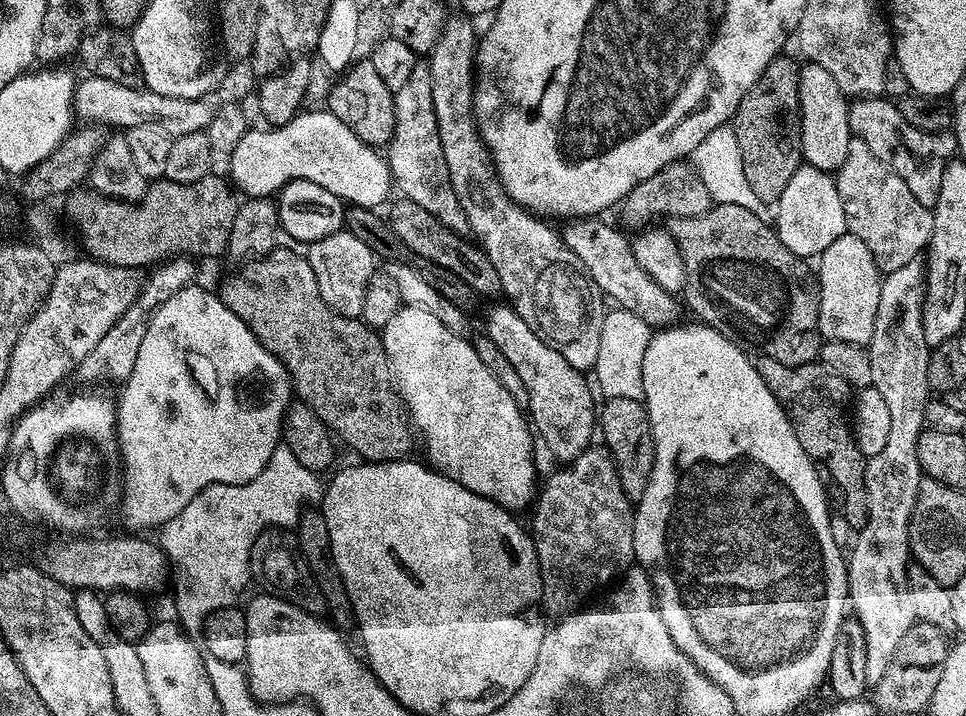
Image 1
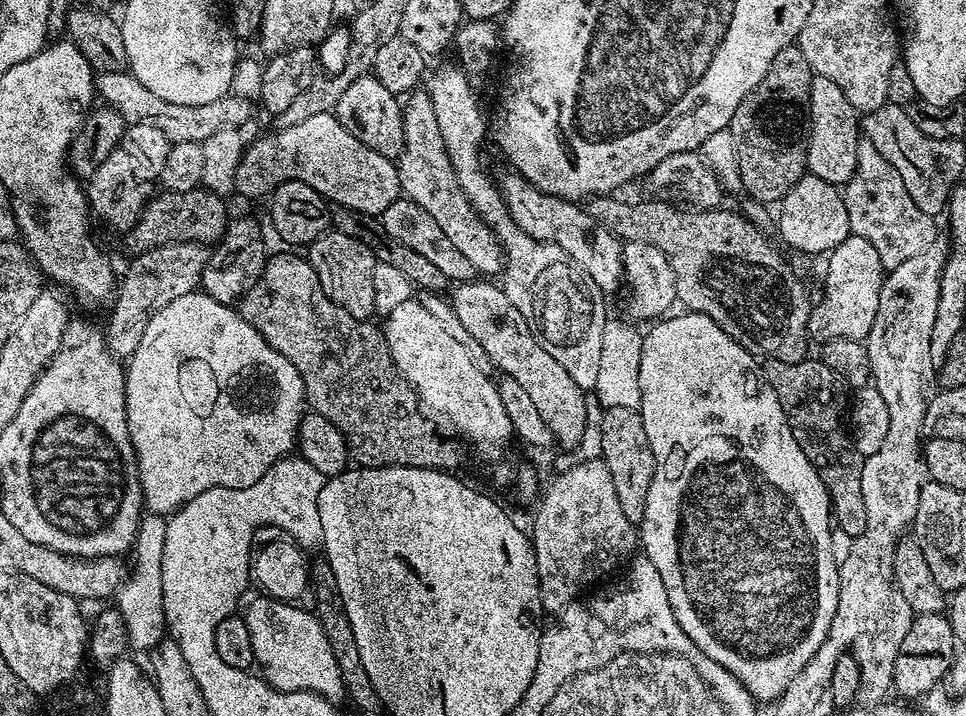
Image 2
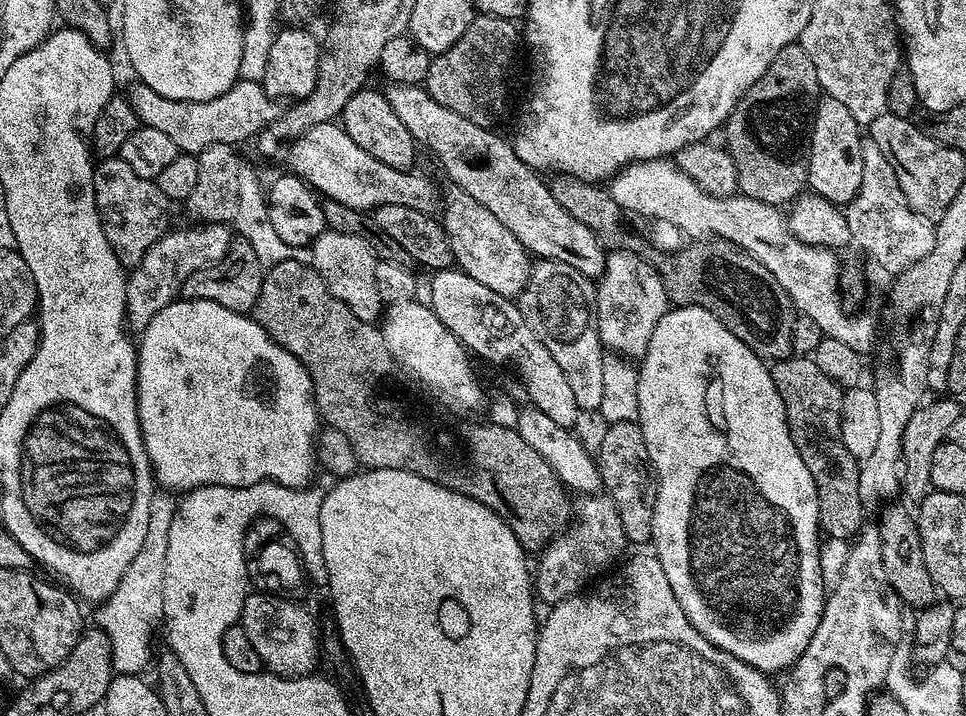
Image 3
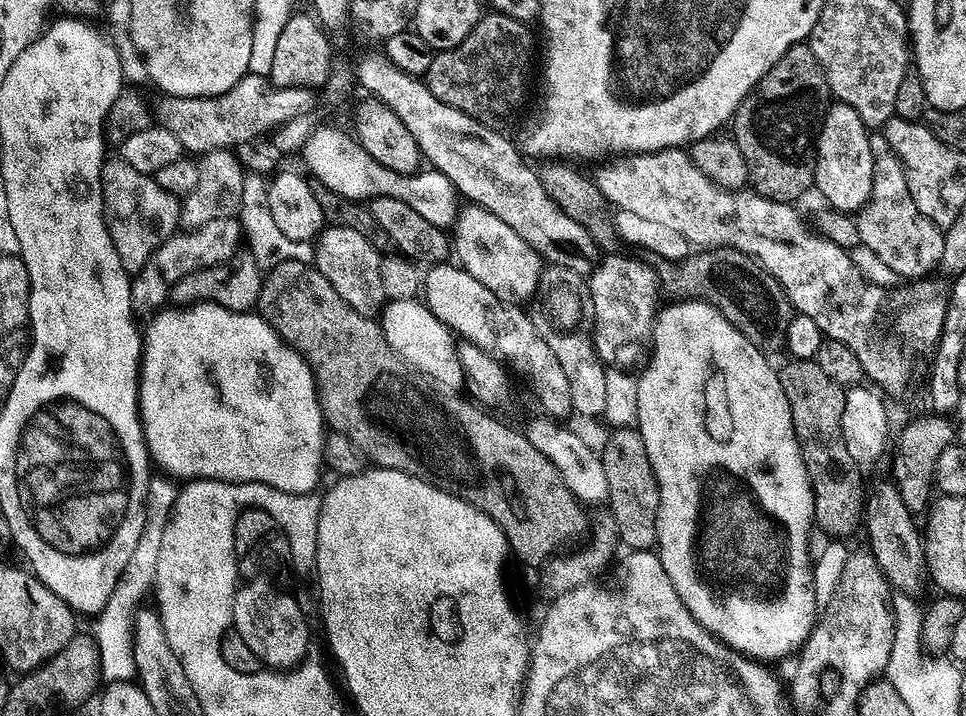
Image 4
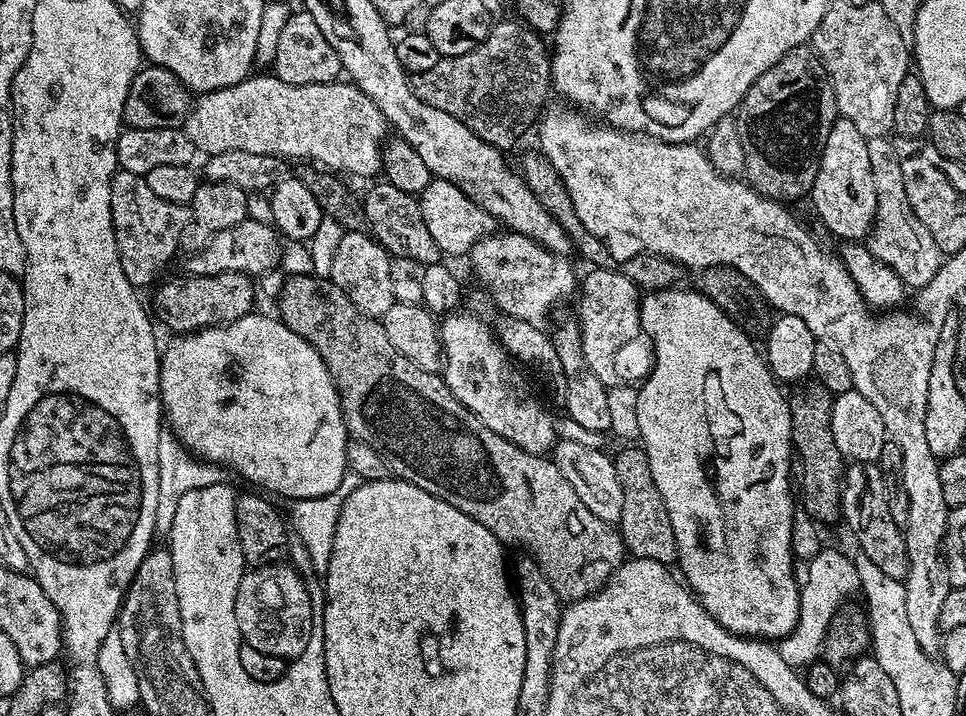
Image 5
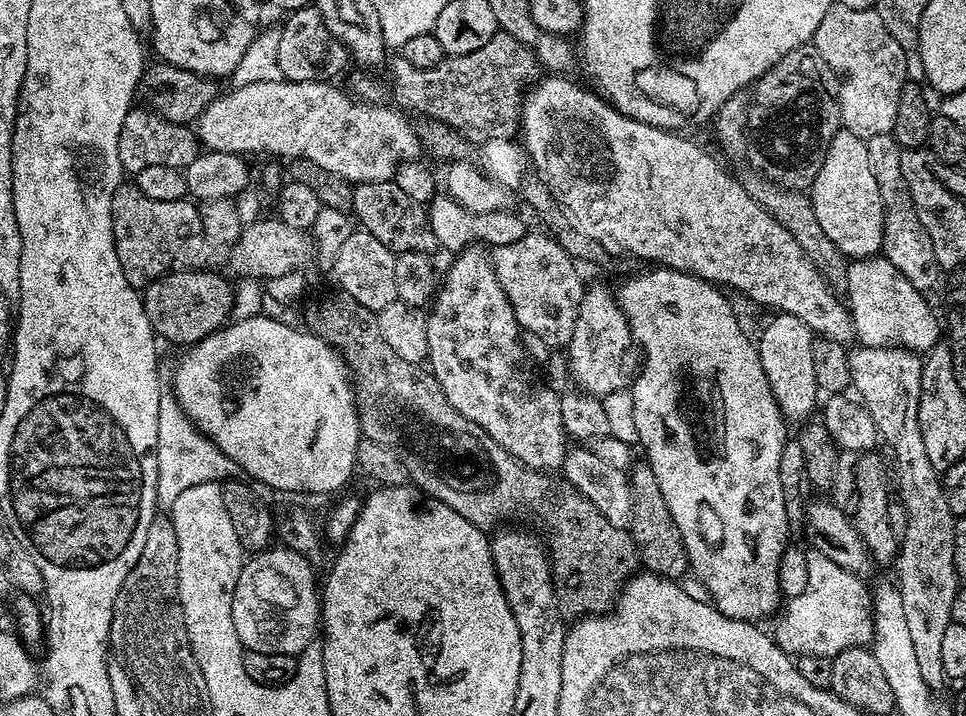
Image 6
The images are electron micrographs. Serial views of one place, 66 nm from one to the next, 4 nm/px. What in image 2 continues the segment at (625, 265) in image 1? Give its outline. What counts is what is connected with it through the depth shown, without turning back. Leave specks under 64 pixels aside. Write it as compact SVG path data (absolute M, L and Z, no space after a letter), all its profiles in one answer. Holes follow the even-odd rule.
M507 170L498 176L500 193L510 210L510 218L514 218L516 225L530 238L550 242L562 246L586 274L606 294L612 294L616 287L622 284L622 265L620 253L622 241L606 226L602 226L588 213L587 207L571 200L563 200L561 196L551 196L532 186L532 183L517 174L514 170Z

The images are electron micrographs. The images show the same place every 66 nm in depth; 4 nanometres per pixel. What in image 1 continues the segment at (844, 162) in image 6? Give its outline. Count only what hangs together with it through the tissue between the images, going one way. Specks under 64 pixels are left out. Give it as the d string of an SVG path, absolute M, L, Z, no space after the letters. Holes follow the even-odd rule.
M808 62L801 67L798 80L800 94L800 117L802 118L802 160L805 164L818 166L823 172L835 173L846 162L850 142L854 139L848 113L850 100L844 97L845 89L830 70Z

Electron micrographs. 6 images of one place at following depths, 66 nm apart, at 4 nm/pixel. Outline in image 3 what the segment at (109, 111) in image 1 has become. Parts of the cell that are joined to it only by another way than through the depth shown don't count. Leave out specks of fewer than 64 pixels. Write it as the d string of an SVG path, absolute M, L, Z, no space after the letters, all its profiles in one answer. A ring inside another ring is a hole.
M254 80L236 81L226 94L218 94L218 98L210 98L206 102L182 102L174 98L162 98L150 86L136 82L126 92L132 109L136 111L141 125L162 130L174 141L174 146L181 153L197 154L204 148L216 143L240 146L243 140L251 141L274 118L278 118L282 108L277 101L266 94L263 83Z

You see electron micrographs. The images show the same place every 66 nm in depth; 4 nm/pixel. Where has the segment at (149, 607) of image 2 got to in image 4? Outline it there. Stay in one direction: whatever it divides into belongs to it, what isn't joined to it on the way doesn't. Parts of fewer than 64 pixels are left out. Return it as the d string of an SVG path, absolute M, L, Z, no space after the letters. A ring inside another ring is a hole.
M153 477L148 485L147 522L144 524L142 538L139 539L138 548L134 550L134 555L130 558L119 583L116 584L114 594L110 596L110 600L95 619L97 622L94 639L96 648L99 650L100 675L101 679L108 684L129 683L137 677L133 654L135 615L142 604L140 602L153 587L158 553L162 548L166 524L179 492L179 487L174 484L176 482L171 477L165 477Z

